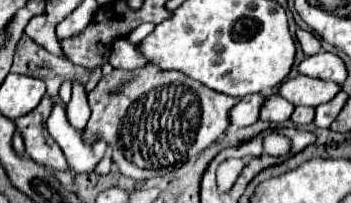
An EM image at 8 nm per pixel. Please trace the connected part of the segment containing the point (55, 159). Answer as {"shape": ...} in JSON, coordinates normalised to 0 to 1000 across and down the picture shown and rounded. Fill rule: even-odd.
{"shape":[[[125,468],[120,507],[85,547],[85,567],[68,567],[46,596],[46,626],[57,635],[74,714],[74,754],[114,813],[142,823],[154,842],[199,842],[199,813],[188,803],[188,773],[177,764],[177,734],[142,685],[131,645],[131,586],[148,547],[148,478]]]}

